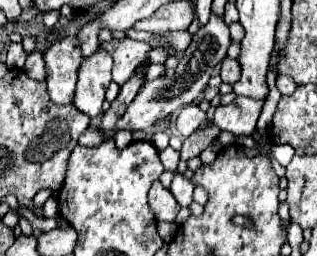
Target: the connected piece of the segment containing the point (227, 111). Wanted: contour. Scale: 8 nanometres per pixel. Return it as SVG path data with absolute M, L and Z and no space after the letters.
M237 96L227 106L217 106L213 114L213 124L221 130L233 132L233 134L253 134L257 118L261 114L263 100L253 100L245 96Z

